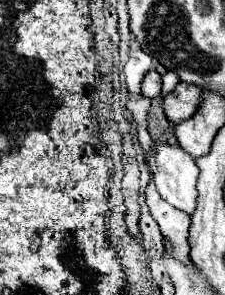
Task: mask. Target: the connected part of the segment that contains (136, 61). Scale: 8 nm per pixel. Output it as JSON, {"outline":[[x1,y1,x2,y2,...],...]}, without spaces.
{"outline":[[131,39,131,57,125,65,125,81,127,81,127,89,133,97,141,95,141,81,149,69,151,69,151,57,141,51,141,47,135,43,135,39]]}

